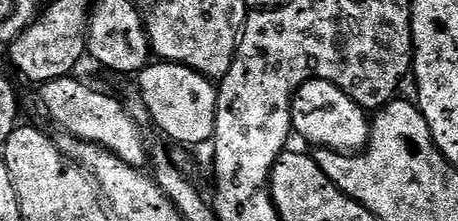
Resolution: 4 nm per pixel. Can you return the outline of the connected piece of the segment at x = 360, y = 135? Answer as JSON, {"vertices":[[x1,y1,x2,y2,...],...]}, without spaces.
{"vertices":[[313,78,304,82,293,97,293,130,313,148,336,150,339,154,364,151,369,142,370,115,335,84]]}

